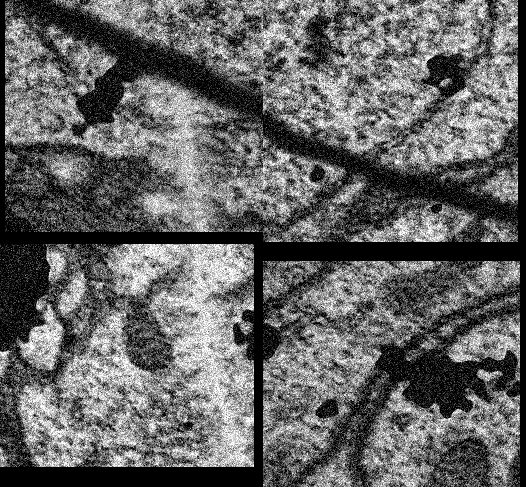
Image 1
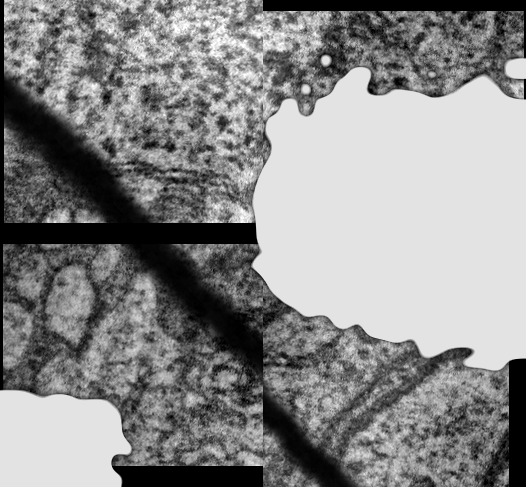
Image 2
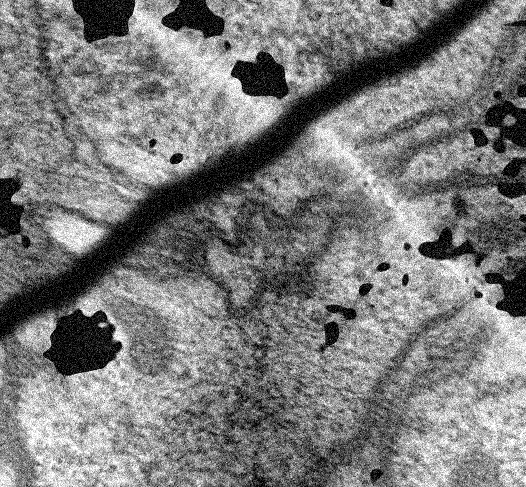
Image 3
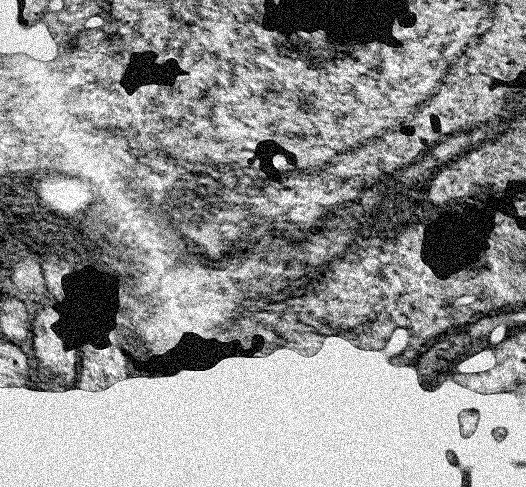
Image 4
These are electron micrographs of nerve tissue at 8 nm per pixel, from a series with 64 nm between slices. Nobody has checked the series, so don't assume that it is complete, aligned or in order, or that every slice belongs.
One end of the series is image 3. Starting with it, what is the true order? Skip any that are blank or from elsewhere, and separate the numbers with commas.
3, 4, 2, 1

